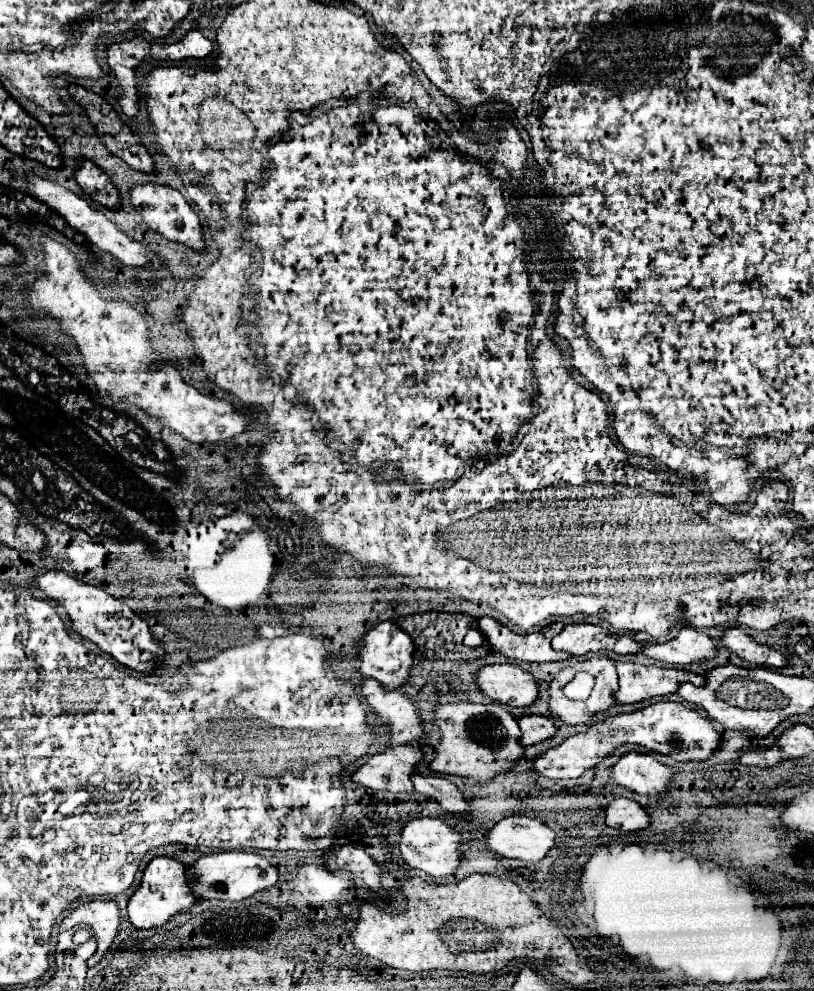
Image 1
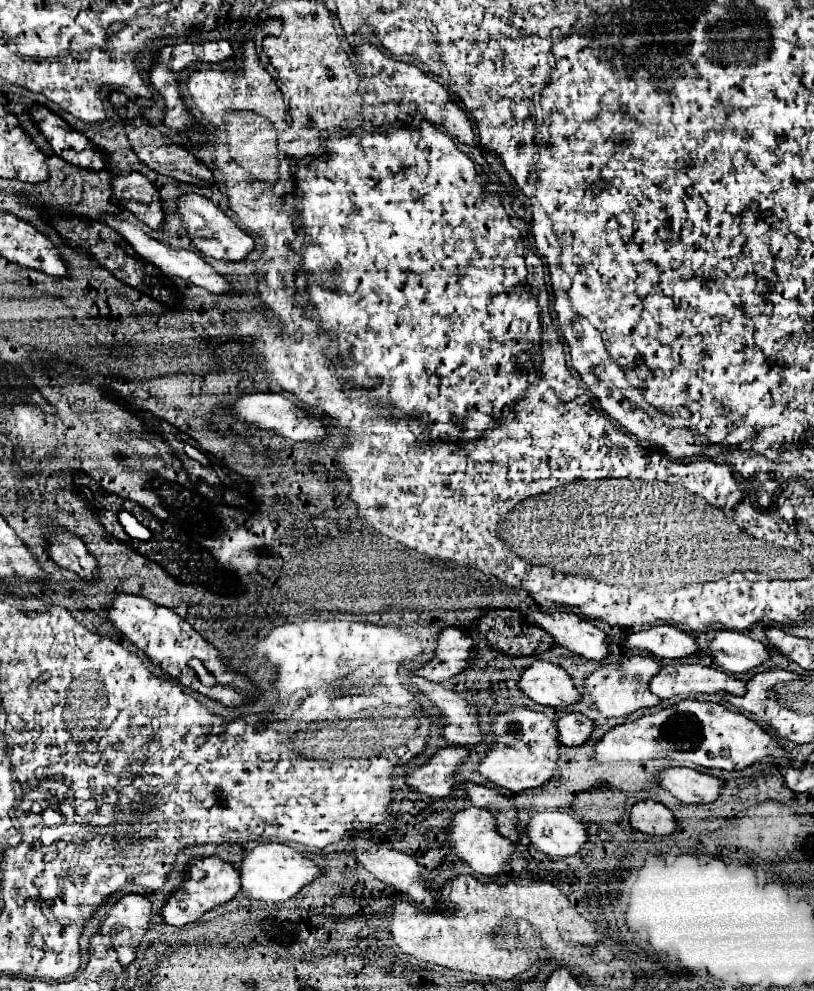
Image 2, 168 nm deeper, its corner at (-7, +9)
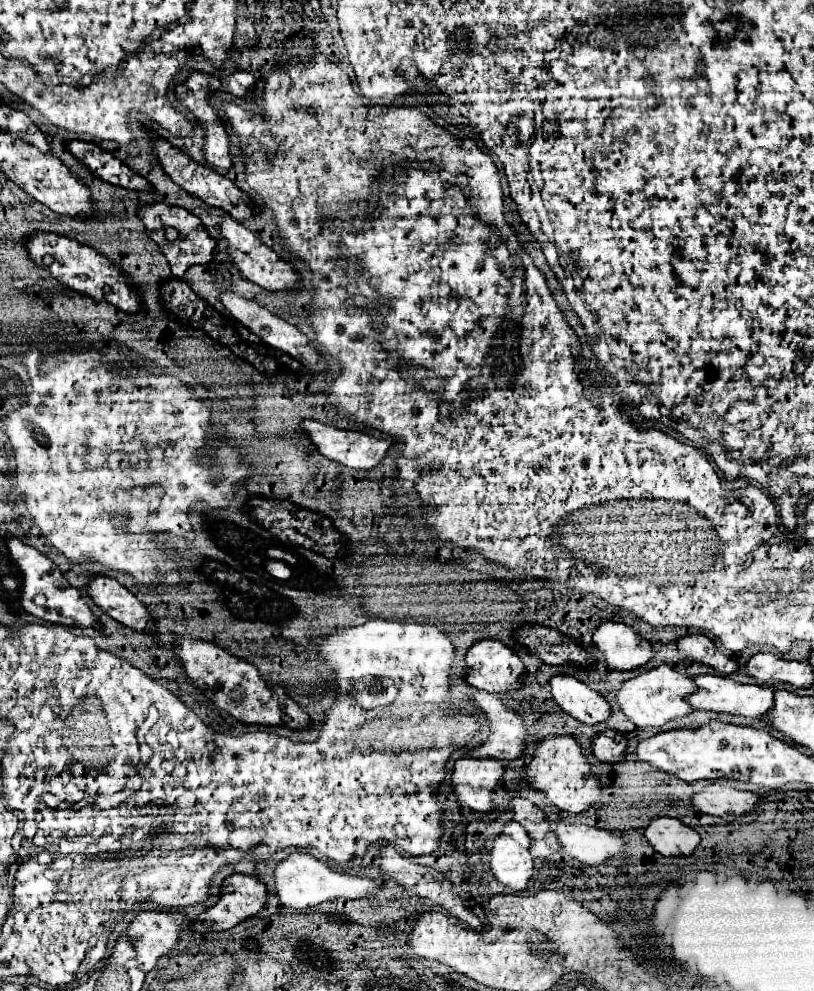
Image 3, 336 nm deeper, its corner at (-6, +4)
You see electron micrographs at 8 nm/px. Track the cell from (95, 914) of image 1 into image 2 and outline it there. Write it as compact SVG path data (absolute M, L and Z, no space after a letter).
M124 894L120 896L108 914L102 920L104 928L110 928L114 924L126 926L132 932L132 952L120 954L120 964L130 964L134 960L134 948L140 944L146 928L150 922L150 902L140 894Z

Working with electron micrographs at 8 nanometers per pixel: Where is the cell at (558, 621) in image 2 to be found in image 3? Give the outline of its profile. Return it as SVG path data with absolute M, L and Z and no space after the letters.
M603 623L595 629L593 639L611 669L639 669L653 659L653 645L629 625Z

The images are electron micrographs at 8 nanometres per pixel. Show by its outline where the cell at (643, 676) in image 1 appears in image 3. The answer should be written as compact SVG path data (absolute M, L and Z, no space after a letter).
M699 675L695 677L697 685L699 685L699 693L693 693L691 697L687 697L687 701L691 701L691 705L695 709L703 709L703 711L715 711L715 713L731 713L731 715L743 715L747 719L755 719L755 721L765 721L767 713L773 709L775 701L773 701L773 687L759 687L759 685L743 685L737 683L729 677L719 677L719 675Z

